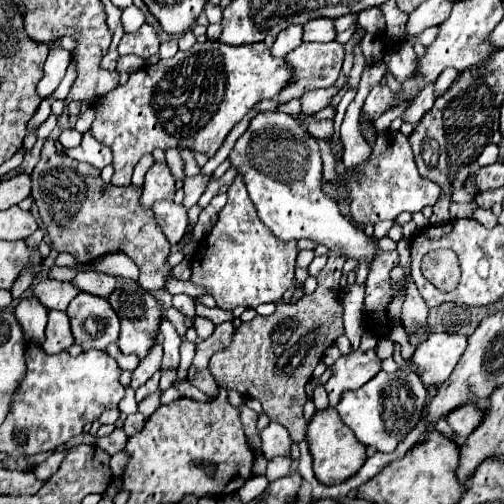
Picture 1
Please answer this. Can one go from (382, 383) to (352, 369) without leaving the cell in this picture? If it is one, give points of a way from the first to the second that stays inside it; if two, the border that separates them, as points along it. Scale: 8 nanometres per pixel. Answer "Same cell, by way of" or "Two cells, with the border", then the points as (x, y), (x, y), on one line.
Two cells, with the border (336, 407), (346, 391), (358, 390), (382, 370)

